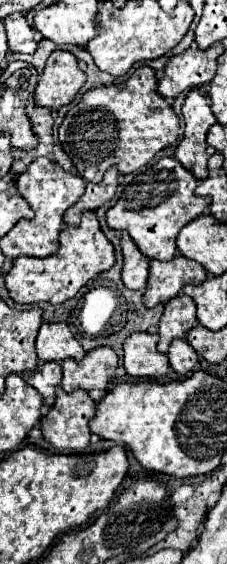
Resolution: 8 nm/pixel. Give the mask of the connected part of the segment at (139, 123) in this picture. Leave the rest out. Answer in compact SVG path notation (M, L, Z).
M142 65L124 83L110 85L110 87L96 87L96 89L86 91L82 95L82 99L78 101L78 105L74 105L66 113L66 117L60 125L60 143L62 143L62 149L68 153L68 157L72 159L78 173L86 181L100 183L106 169L112 165L116 165L122 175L132 173L132 171L140 169L142 165L146 165L158 151L176 143L178 129L180 129L178 117L172 111L172 107L168 105L168 101L164 97L160 97L160 93L156 91L156 83L158 81L156 81L154 69L150 69L148 65Z

